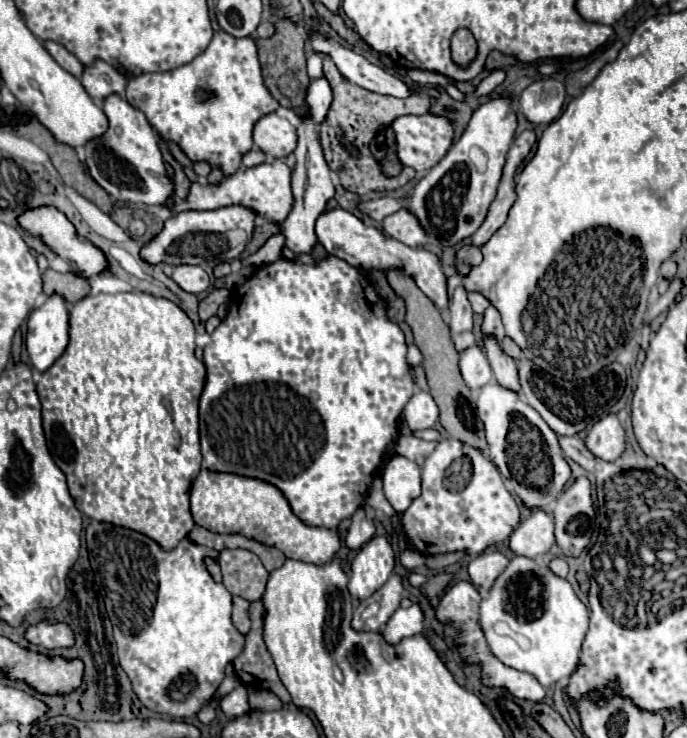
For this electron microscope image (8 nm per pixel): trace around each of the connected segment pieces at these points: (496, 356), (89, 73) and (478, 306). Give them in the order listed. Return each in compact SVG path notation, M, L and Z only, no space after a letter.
M486 335L486 337L484 337L484 351L486 351L486 357L488 357L488 361L490 361L490 367L492 367L492 371L494 371L496 381L498 381L500 385L504 385L506 389L520 391L516 361L504 353L502 345L498 343L498 339L496 339L494 335Z
M96 59L90 67L84 67L82 73L82 85L86 89L86 93L96 99L98 103L108 97L110 93L122 93L126 89L126 77L122 73L118 73L112 65Z
M476 291L468 293L468 299L470 299L472 309L474 309L476 313L484 313L484 309L490 305L490 301L488 301L488 299L486 299L482 293L476 293Z

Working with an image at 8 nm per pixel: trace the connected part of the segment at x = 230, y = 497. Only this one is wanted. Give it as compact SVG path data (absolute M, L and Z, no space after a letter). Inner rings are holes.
M202 469L192 483L190 509L198 525L214 533L242 533L266 545L278 547L288 559L298 559L314 565L328 563L340 549L340 533L326 527L310 527L300 521L284 497L284 493L262 479L252 479L236 473L216 473Z

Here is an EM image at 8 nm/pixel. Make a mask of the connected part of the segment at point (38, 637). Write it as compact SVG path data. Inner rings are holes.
M64 621L32 623L32 625L26 627L24 637L32 645L42 645L48 651L52 651L52 649L70 649L76 643L76 635L74 635L72 627Z

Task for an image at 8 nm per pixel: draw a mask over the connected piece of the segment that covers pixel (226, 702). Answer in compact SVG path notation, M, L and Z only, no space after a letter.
M240 685L232 693L228 693L226 697L222 697L220 699L220 709L230 719L248 713L250 711L250 705L248 705L248 691L246 691L246 687Z

